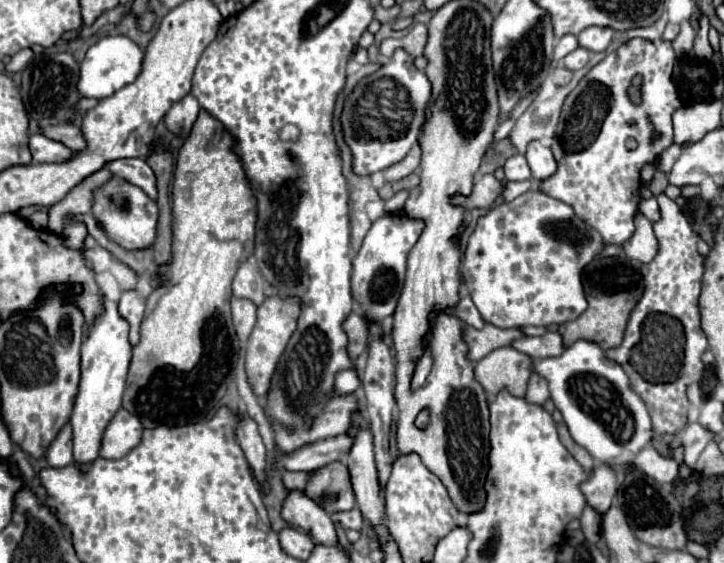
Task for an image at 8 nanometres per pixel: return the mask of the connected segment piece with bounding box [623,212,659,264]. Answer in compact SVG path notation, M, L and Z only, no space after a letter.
M637 212L635 214L635 234L623 244L625 254L631 260L639 260L645 264L655 258L657 248L659 248L659 242L653 234L653 224L641 212Z

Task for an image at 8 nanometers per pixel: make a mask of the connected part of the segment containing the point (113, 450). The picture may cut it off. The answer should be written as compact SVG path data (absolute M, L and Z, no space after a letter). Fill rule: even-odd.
M123 408L111 418L111 422L107 424L103 438L101 438L101 450L99 456L101 458L121 458L125 456L125 452L129 452L131 448L135 448L141 442L141 422L137 420L137 416L125 412Z

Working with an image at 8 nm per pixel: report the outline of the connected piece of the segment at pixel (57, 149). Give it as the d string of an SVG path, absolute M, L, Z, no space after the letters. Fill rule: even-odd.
M33 134L29 138L29 150L33 162L61 162L73 156L73 150L65 148L63 144L57 144L55 140L45 140L45 136L41 134Z

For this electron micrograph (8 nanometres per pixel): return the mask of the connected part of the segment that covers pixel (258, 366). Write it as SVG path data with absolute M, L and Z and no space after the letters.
M271 296L267 298L259 308L257 308L257 324L249 336L249 346L247 346L247 358L245 358L245 372L247 380L255 392L255 396L265 398L271 386L271 376L277 368L277 362L289 342L289 336L297 328L297 300L281 300L281 296Z

